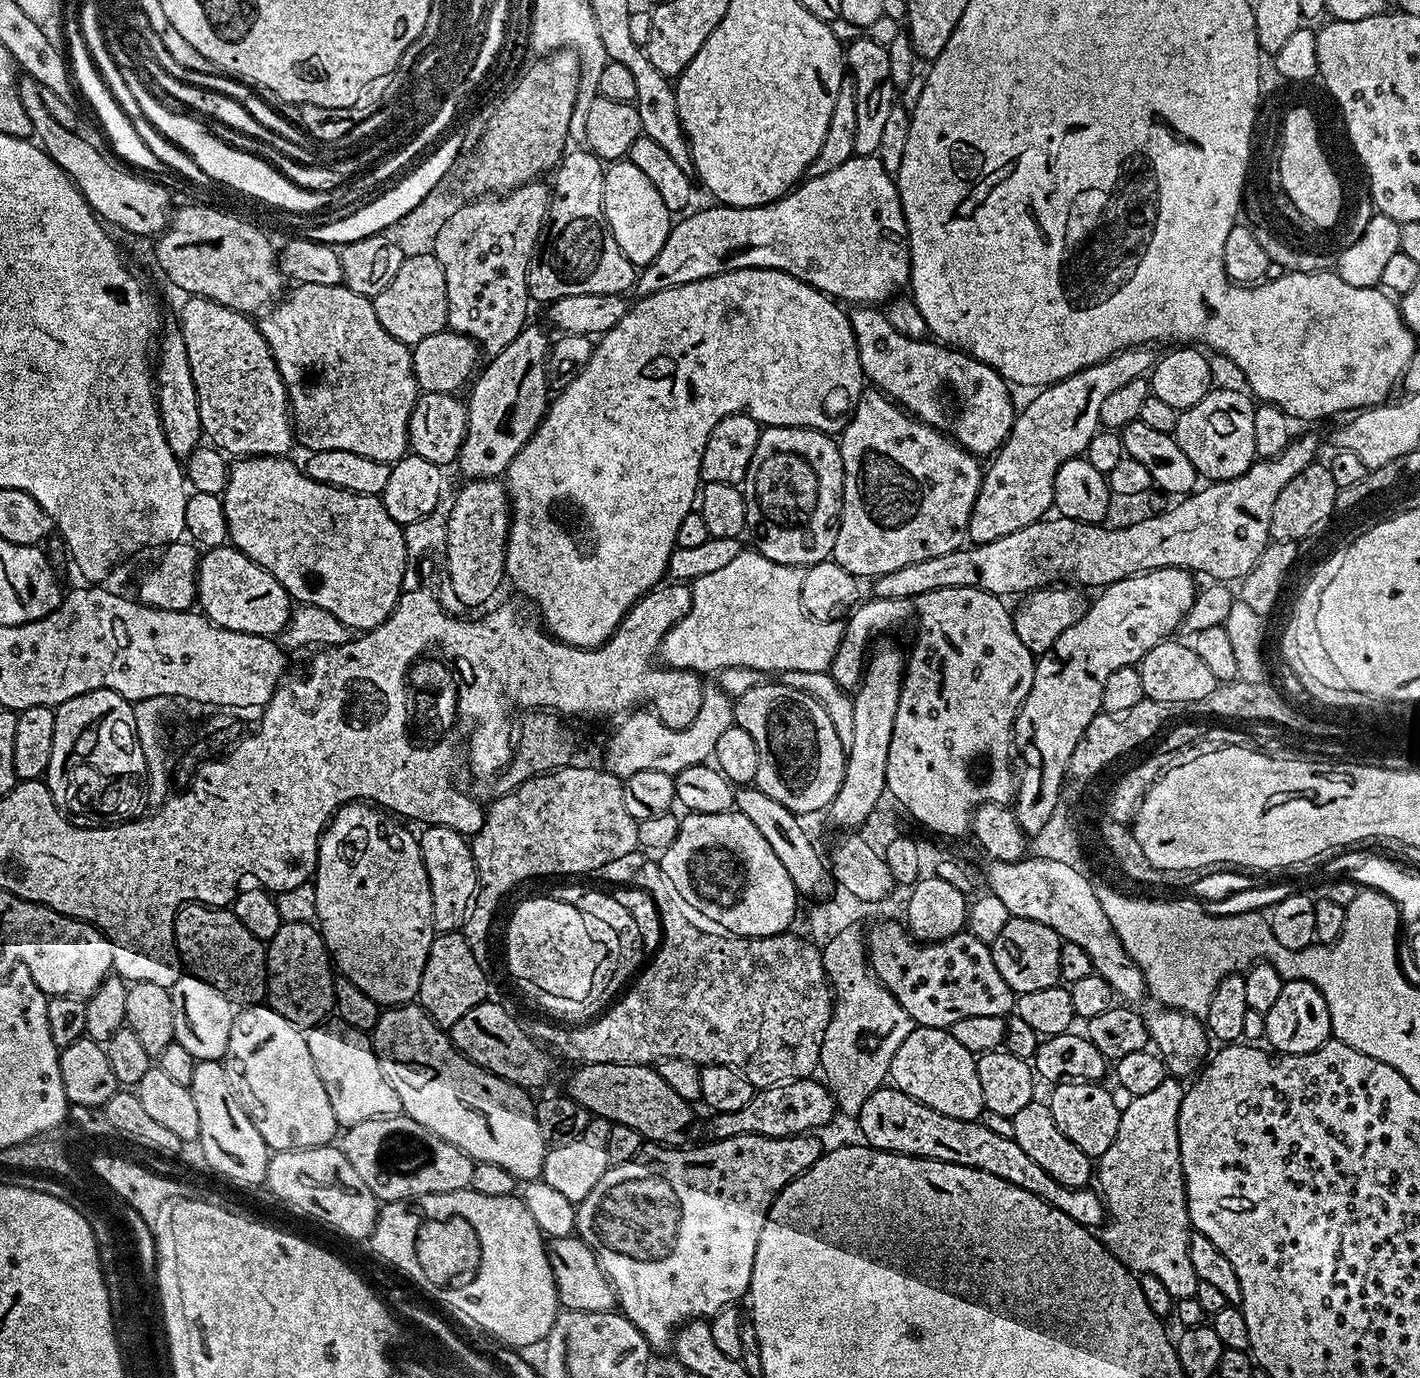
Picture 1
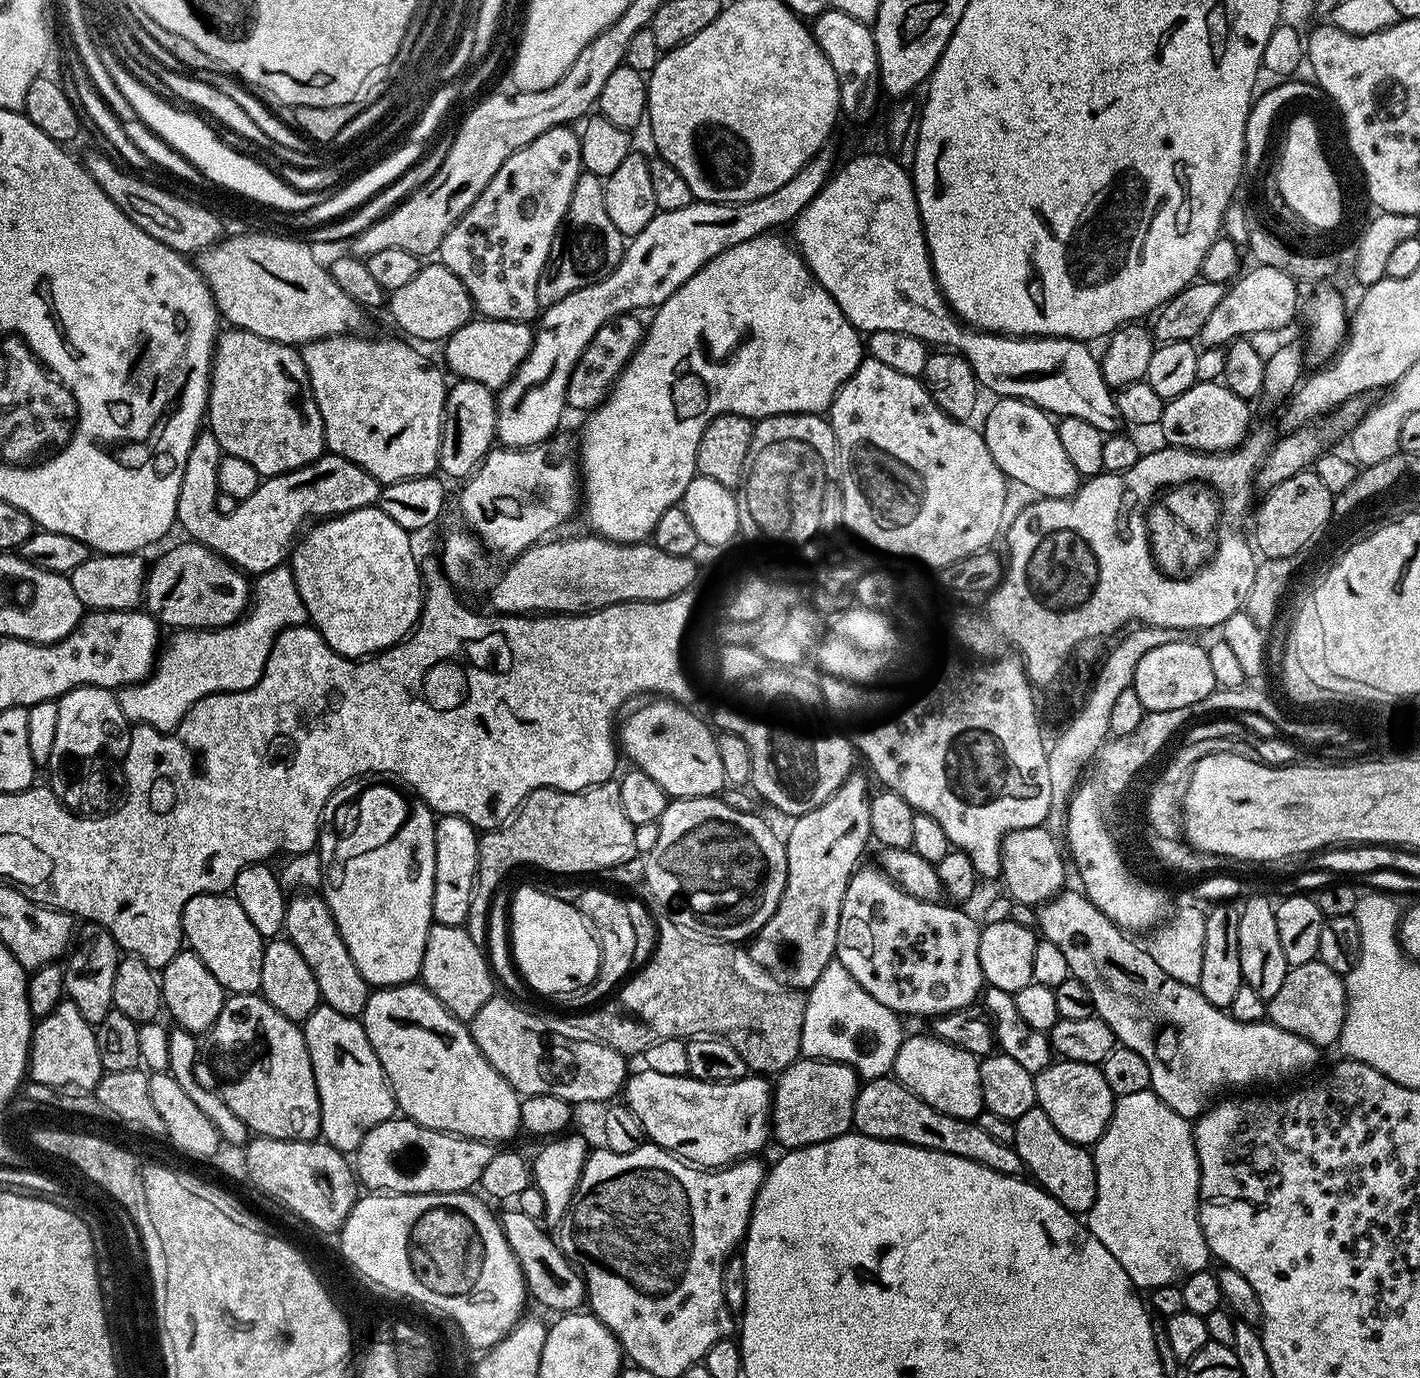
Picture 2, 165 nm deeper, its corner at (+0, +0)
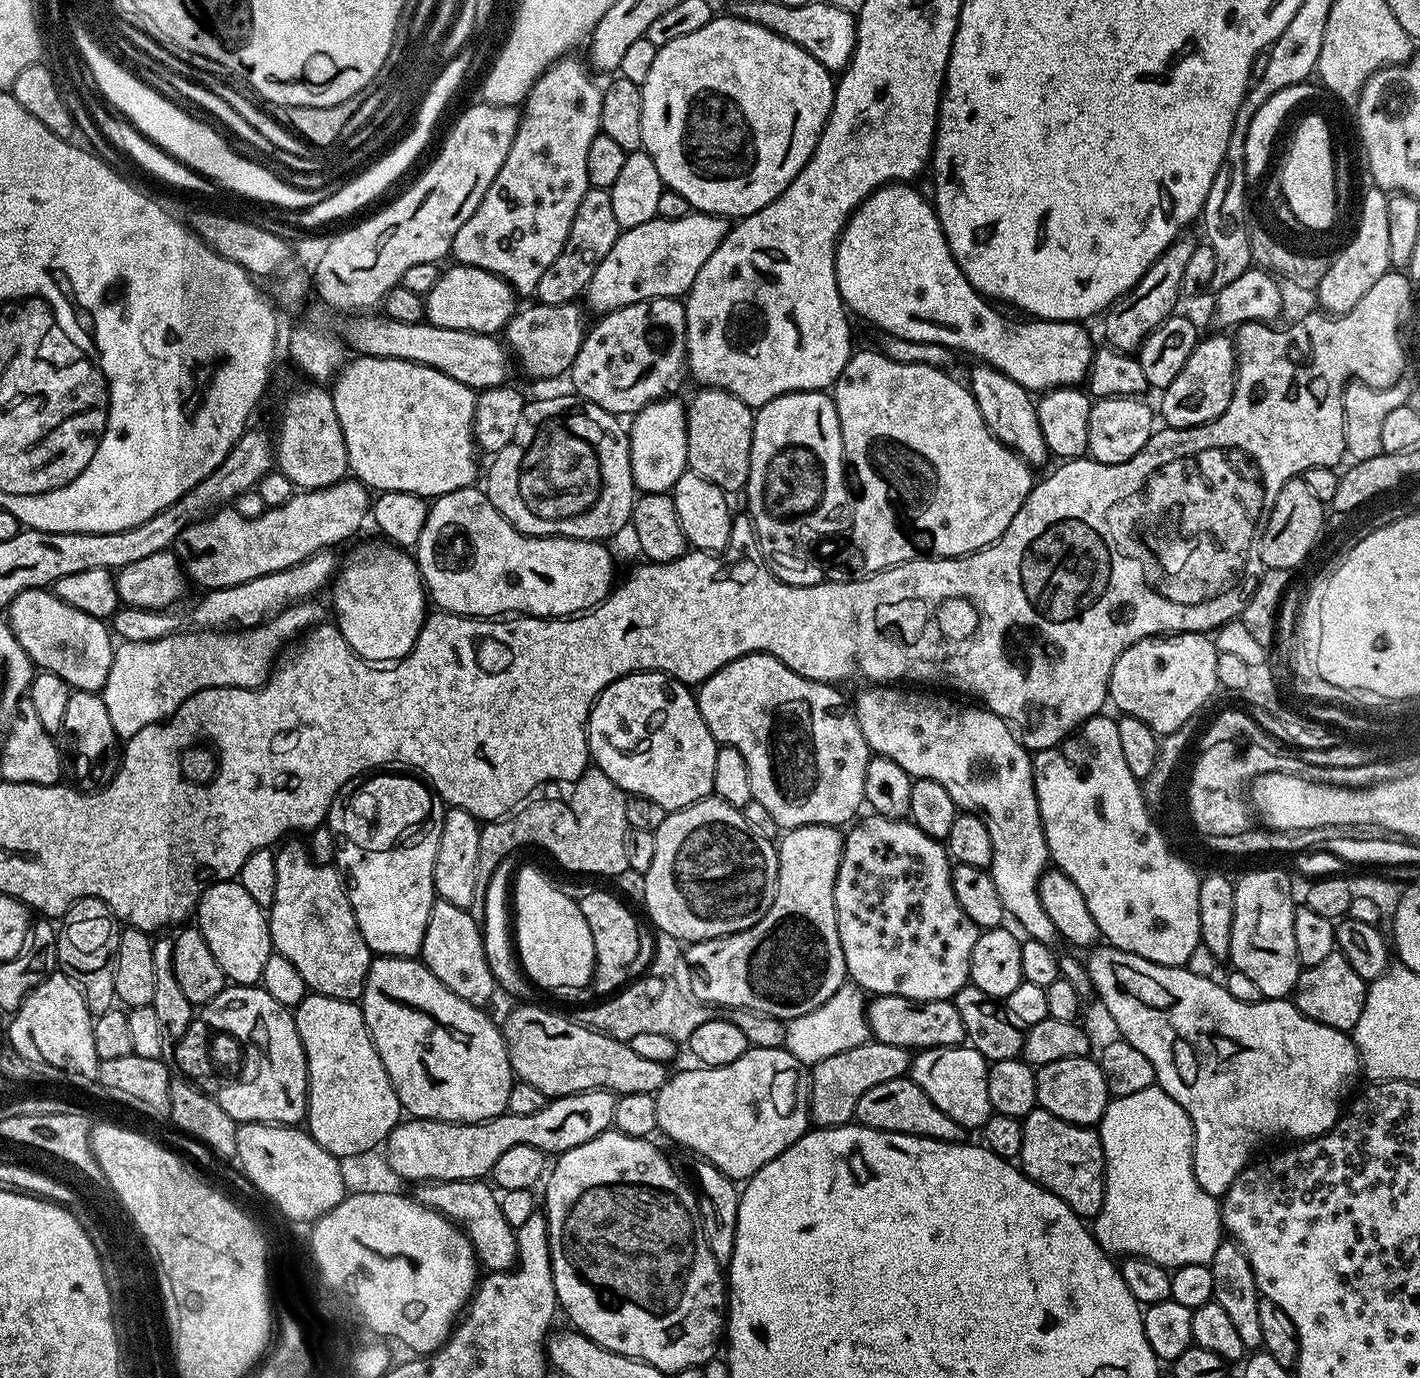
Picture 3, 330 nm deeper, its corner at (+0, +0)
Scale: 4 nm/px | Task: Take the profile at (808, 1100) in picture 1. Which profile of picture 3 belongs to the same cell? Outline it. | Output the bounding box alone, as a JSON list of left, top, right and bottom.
[808,1040,913,1128]

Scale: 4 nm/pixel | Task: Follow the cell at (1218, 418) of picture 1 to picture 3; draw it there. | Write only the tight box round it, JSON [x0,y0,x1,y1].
[1158,334,1236,428]

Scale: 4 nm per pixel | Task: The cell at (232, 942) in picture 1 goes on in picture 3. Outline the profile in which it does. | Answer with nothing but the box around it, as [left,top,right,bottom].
[194,879,274,986]

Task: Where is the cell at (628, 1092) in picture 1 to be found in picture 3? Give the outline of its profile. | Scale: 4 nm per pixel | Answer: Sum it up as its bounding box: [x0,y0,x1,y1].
[654,1046,810,1182]

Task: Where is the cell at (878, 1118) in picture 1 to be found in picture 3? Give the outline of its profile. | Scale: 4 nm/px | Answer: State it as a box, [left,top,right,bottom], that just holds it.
[855,1076,966,1144]

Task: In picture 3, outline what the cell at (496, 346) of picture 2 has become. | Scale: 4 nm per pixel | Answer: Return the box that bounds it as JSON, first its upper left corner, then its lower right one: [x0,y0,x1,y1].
[502,303,586,380]

